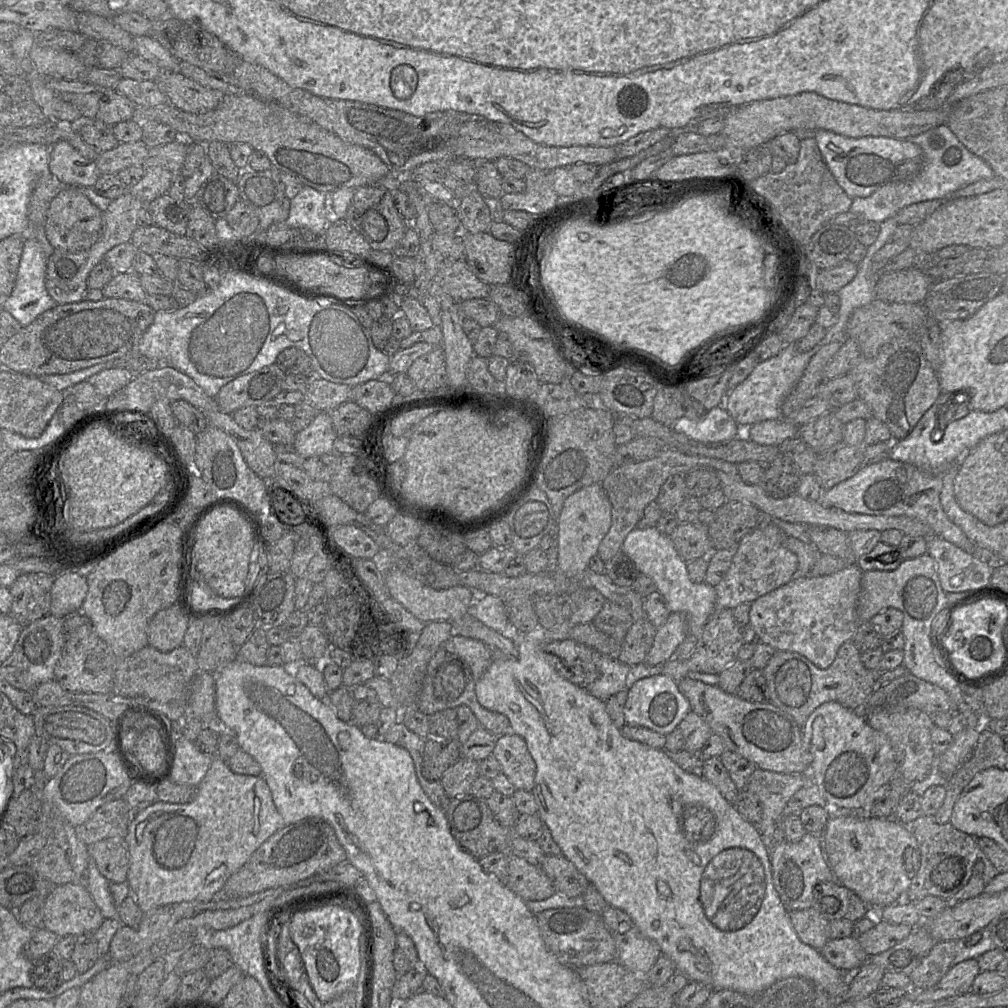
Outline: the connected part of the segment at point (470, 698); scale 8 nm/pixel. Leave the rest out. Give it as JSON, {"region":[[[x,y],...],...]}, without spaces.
{"region":[[[452,635],[437,650],[427,665],[423,685],[415,707],[430,716],[444,709],[456,709],[458,706],[468,706],[478,720],[480,727],[491,732],[496,737],[510,732],[508,718],[498,712],[485,709],[477,700],[475,686],[486,671],[493,656],[487,646],[476,639]]]}

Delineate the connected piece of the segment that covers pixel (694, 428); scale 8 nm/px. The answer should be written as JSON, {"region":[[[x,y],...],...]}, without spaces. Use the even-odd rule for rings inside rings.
{"region":[[[716,406],[699,418],[681,417],[670,427],[689,439],[714,444],[730,441],[743,434],[741,428],[723,406]]]}

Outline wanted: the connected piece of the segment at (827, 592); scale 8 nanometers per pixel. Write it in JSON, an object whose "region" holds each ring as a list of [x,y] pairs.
{"region":[[[850,564],[846,568],[837,571],[835,573],[823,576],[806,576],[798,577],[792,579],[785,585],[782,585],[775,590],[763,595],[762,597],[756,599],[751,603],[749,612],[749,624],[753,627],[755,633],[757,634],[757,639],[760,643],[767,644],[775,649],[775,651],[790,651],[798,653],[808,660],[810,660],[814,665],[820,669],[827,669],[834,662],[839,648],[847,641],[853,641],[853,637],[856,634],[858,626],[860,625],[859,615],[858,615],[858,599],[861,591],[861,580],[863,576],[863,571],[856,565]]]}

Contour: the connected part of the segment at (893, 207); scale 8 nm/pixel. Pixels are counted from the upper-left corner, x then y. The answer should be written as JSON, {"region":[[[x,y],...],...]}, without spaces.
{"region":[[[946,124],[907,139],[921,147],[922,168],[911,180],[885,185],[866,198],[853,198],[850,212],[863,221],[881,224],[906,206],[943,199],[963,186],[995,176],[992,168],[982,158],[970,152]]]}

